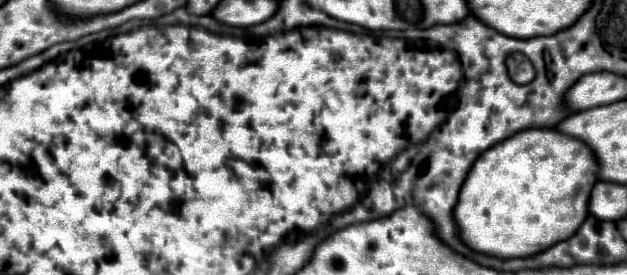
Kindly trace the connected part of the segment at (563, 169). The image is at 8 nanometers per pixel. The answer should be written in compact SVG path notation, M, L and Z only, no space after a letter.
M552 128L526 130L486 150L460 188L456 216L458 238L478 254L524 258L566 240L588 216L588 196L596 184L592 152Z

